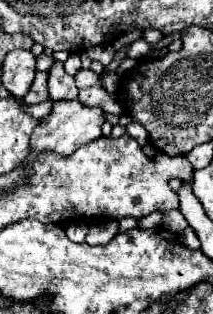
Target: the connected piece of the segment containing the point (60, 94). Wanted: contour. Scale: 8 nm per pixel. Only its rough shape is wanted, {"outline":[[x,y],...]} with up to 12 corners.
{"outline":[[62,62],[48,70],[52,100],[74,100],[78,88]]}

